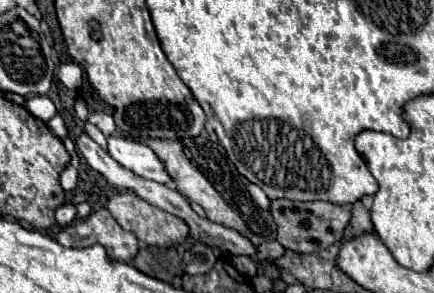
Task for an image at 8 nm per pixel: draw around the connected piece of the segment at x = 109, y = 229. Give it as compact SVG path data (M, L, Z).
M106 207L98 209L96 213L88 215L86 219L76 219L74 223L70 223L68 227L60 229L58 233L54 233L54 239L64 245L64 247L90 247L94 243L100 243L104 245L106 253L110 259L116 259L116 261L124 261L124 263L132 263L136 253L138 253L138 239L136 235L132 235L130 231L124 231L116 219L110 215L110 211Z

